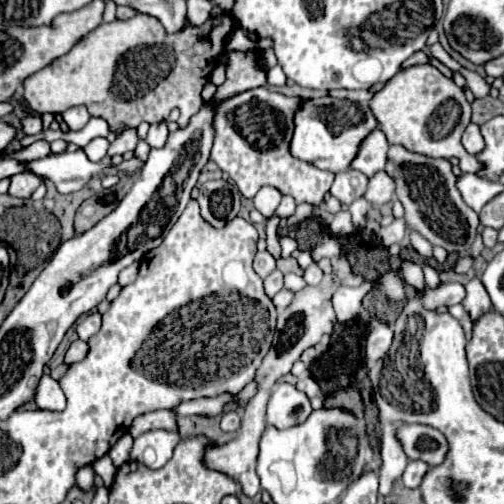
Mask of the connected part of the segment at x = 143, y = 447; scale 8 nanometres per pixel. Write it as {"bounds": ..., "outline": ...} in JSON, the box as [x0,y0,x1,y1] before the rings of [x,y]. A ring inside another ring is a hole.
{"bounds":[131,429,181,469],"outline":[[[163,429],[147,431],[135,439],[131,461],[143,463],[149,469],[159,469],[171,459],[173,449],[179,441],[181,441],[179,433],[169,433]]]}

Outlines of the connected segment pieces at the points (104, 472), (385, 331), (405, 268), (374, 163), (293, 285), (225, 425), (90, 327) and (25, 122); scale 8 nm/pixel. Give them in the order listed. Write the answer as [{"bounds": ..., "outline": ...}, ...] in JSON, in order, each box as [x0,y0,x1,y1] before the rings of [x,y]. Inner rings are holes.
[{"bounds":[92,454,117,490],"outline":[[[107,454],[103,456],[92,465],[94,471],[102,478],[104,486],[110,490],[117,473],[117,469],[114,467],[109,455]]]},{"bounds":[363,323,393,365],"outline":[[[371,323],[367,329],[367,335],[363,339],[363,349],[367,357],[367,365],[373,365],[373,361],[379,361],[393,343],[393,331],[385,323]]]},{"bounds":[401,261,423,285],"outline":[[[401,261],[401,273],[403,273],[403,279],[409,283],[409,285],[421,285],[421,279],[423,279],[423,271],[417,263],[411,263],[411,261]]]},{"bounds":[351,129,389,177],"outline":[[[375,129],[361,143],[361,153],[357,155],[357,161],[353,161],[351,167],[359,169],[367,177],[373,177],[375,173],[379,173],[379,171],[385,169],[387,149],[389,149],[389,143],[387,143],[383,131],[381,129]]]},{"bounds":[285,273,305,293],"outline":[[[295,273],[285,275],[285,289],[289,289],[291,293],[297,293],[303,287],[305,287],[305,281],[303,281],[301,275],[295,275]]]},{"bounds":[221,411,241,431],"outline":[[[227,411],[221,419],[221,429],[223,431],[237,431],[239,423],[241,423],[241,417],[235,411]]]},{"bounds":[77,313,101,341],"outline":[[[91,313],[87,317],[83,317],[79,323],[77,323],[77,337],[81,341],[87,341],[91,335],[95,335],[101,327],[101,315],[99,313]]]},{"bounds":[21,117,41,135],"outline":[[[23,117],[21,119],[21,131],[25,135],[37,135],[41,131],[41,119],[39,117]]]}]

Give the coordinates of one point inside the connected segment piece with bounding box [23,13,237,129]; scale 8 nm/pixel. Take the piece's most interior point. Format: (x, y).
(84, 76)

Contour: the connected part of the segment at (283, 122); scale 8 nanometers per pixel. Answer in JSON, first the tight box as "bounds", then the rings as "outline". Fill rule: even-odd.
{"bounds":[211,87,335,207],"outline":[[[255,87],[213,105],[215,139],[211,161],[221,171],[229,173],[245,199],[253,199],[261,187],[271,185],[283,195],[291,195],[297,205],[311,203],[319,207],[323,203],[335,175],[299,161],[289,153],[295,129],[293,117],[305,101],[307,99],[303,97],[287,97],[283,93],[269,91],[267,87]]]}

